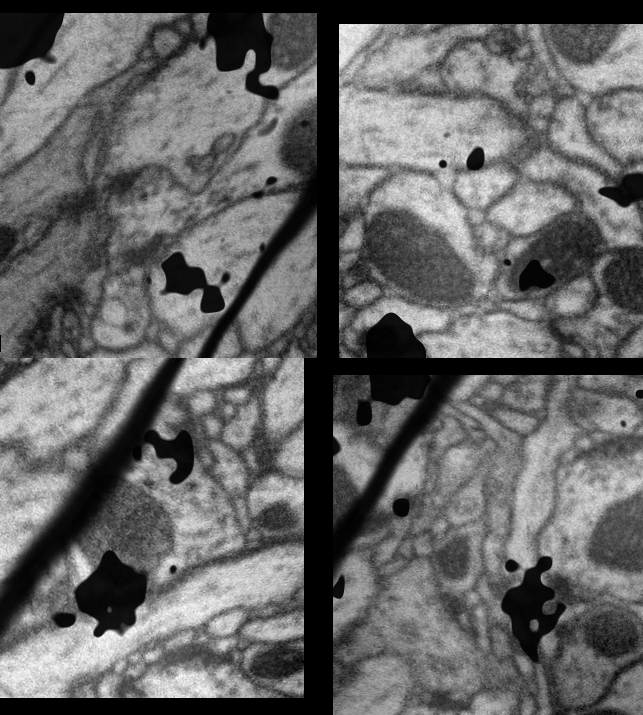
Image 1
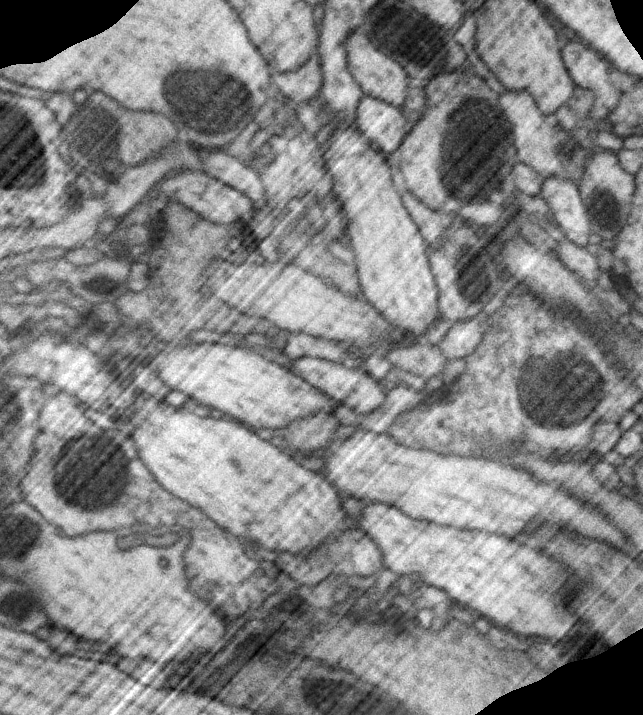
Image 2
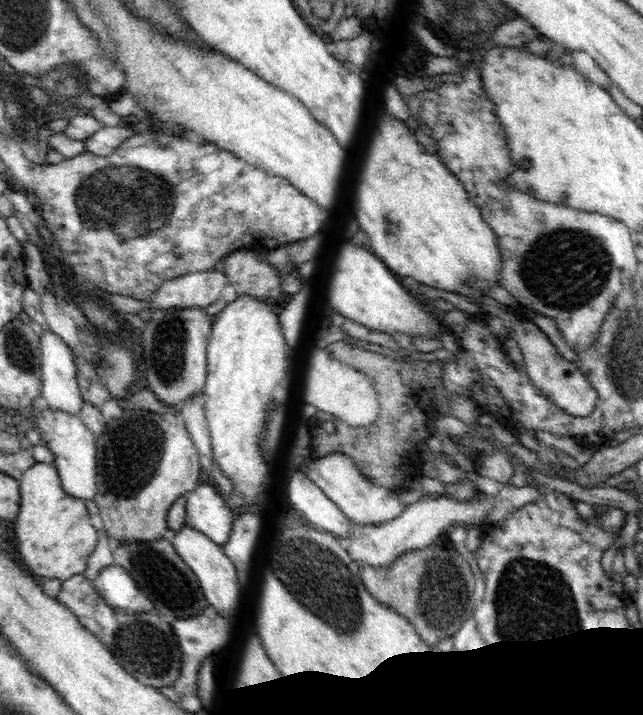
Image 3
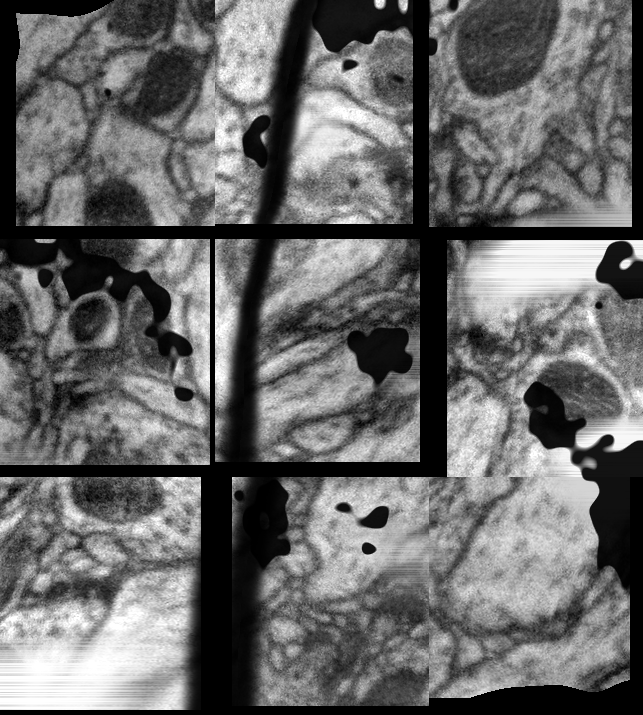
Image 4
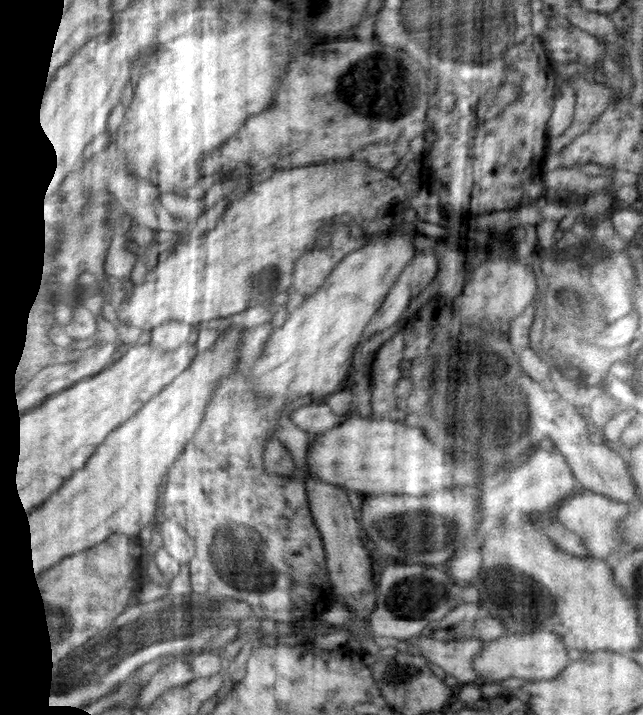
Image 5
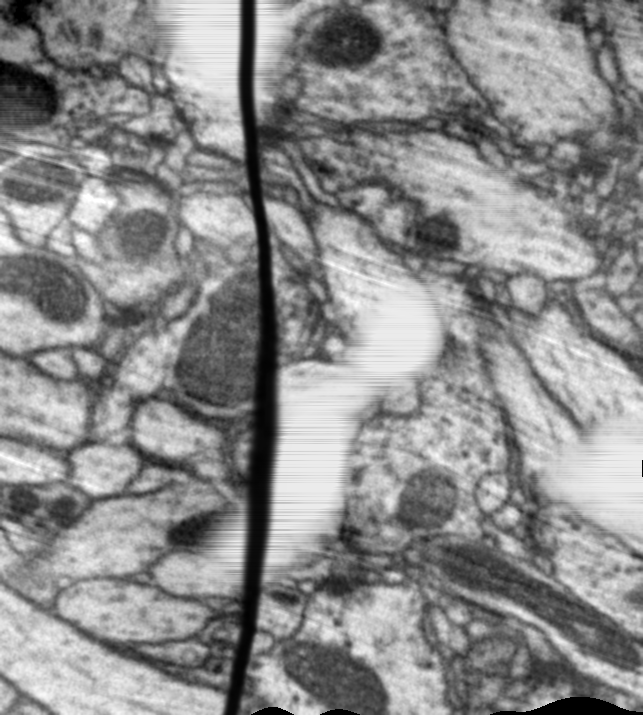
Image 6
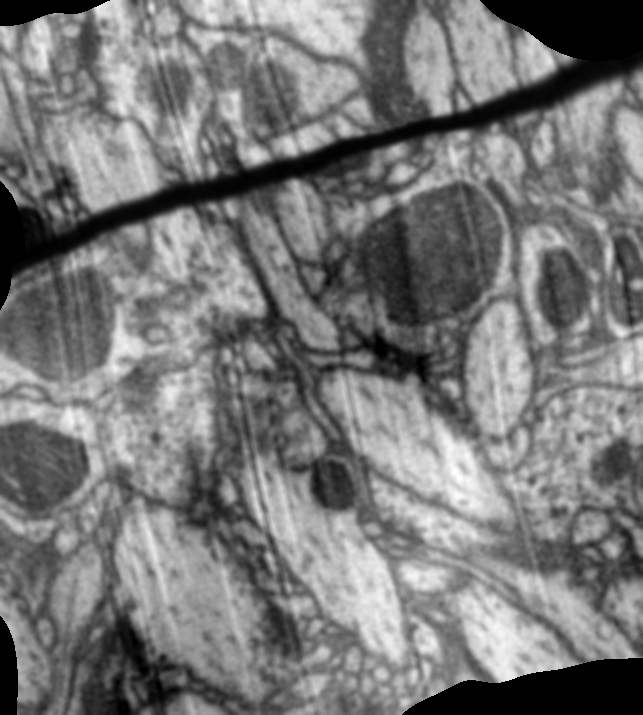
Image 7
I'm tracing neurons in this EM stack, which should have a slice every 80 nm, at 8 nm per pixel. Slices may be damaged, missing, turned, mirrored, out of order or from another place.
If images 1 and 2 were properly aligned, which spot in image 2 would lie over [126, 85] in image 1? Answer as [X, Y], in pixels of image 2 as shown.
[121, 655]

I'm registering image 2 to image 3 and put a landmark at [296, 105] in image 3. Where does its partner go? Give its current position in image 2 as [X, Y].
[452, 526]

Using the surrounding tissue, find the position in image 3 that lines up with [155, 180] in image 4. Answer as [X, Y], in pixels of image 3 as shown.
[160, 504]

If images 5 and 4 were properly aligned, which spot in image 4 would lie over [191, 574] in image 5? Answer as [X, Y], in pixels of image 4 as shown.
[80, 531]

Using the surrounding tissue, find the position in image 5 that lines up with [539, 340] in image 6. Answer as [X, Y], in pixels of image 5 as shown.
[146, 383]

